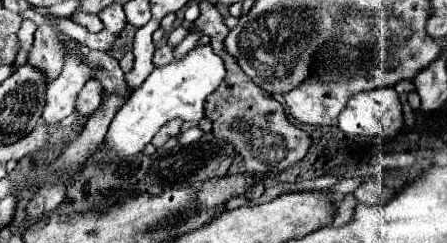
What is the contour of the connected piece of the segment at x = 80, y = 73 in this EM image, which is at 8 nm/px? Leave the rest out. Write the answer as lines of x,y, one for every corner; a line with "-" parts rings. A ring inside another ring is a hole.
79,55
71,61
69,59
65,61
61,75
47,85
45,109
43,109
45,123
57,125
73,113
77,93
83,89
89,77
91,77
91,67
87,67
87,63
79,59

